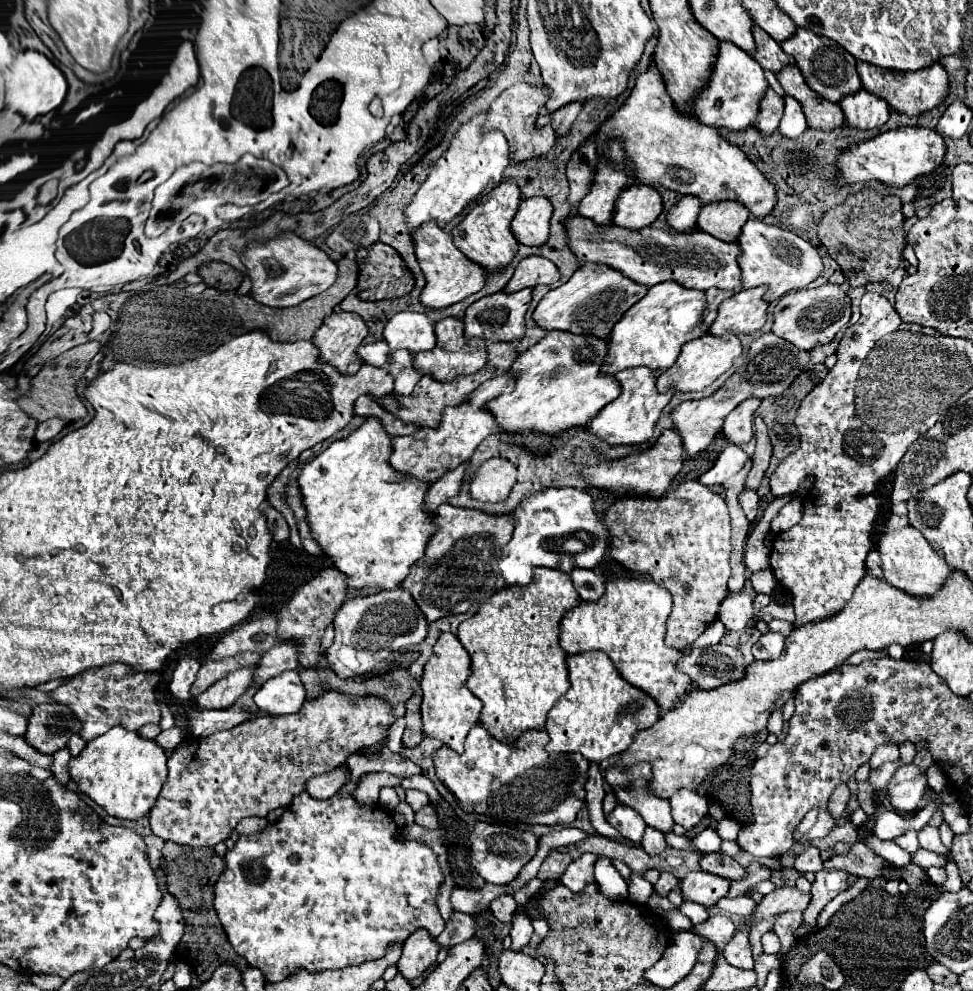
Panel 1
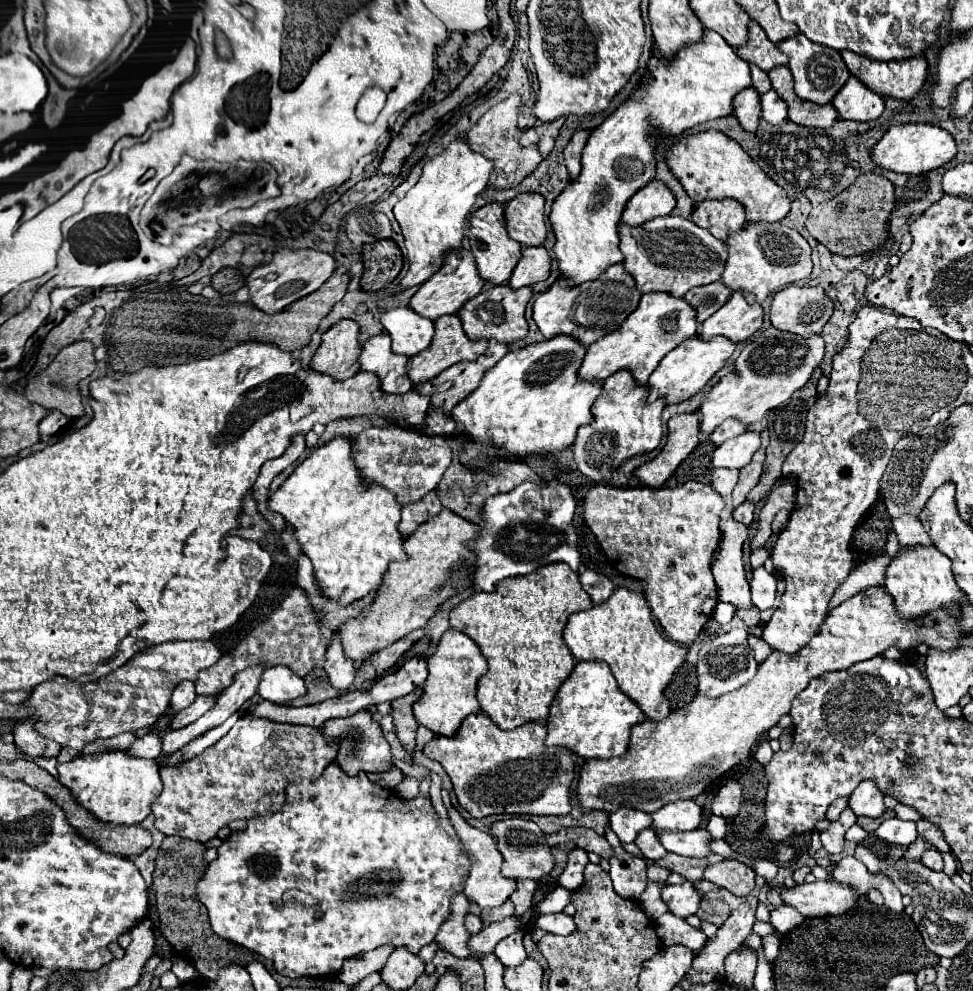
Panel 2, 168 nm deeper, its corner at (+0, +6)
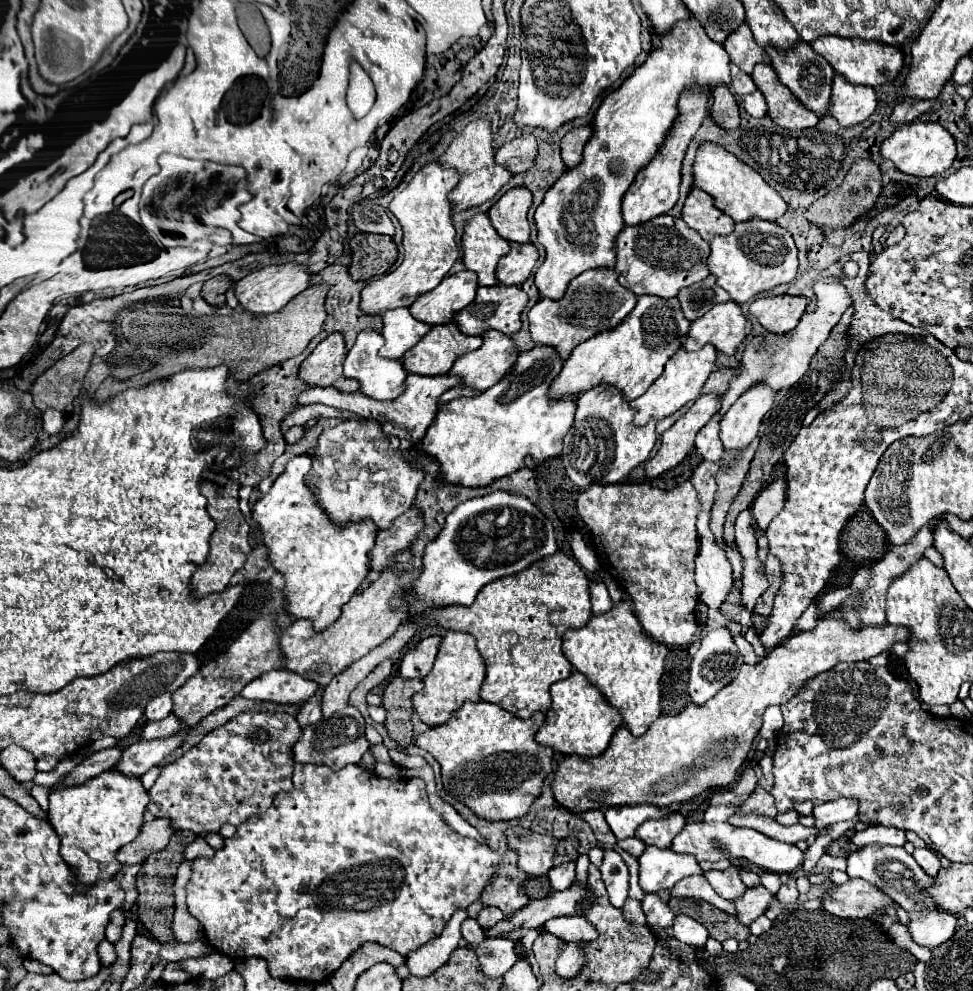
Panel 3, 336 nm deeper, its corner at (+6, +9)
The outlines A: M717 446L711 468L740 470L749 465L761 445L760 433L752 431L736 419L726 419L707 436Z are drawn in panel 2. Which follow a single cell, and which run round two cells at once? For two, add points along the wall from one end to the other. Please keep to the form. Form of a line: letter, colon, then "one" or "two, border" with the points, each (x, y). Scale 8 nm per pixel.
A: two, border (747, 428), (735, 436), (727, 438), (717, 447)

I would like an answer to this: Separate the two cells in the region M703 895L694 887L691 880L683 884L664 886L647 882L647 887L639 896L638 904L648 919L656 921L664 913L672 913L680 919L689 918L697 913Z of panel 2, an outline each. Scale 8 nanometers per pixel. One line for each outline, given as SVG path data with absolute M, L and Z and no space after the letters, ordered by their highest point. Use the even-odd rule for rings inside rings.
M689 879L679 885L665 884L661 893L661 899L664 906L667 906L668 913L685 920L697 913L701 898L703 895L696 890L694 882Z
M647 882L647 887L644 888L642 895L639 896L640 910L652 921L656 921L658 917L668 912L667 906L664 906L661 899L662 889L663 886L658 883Z

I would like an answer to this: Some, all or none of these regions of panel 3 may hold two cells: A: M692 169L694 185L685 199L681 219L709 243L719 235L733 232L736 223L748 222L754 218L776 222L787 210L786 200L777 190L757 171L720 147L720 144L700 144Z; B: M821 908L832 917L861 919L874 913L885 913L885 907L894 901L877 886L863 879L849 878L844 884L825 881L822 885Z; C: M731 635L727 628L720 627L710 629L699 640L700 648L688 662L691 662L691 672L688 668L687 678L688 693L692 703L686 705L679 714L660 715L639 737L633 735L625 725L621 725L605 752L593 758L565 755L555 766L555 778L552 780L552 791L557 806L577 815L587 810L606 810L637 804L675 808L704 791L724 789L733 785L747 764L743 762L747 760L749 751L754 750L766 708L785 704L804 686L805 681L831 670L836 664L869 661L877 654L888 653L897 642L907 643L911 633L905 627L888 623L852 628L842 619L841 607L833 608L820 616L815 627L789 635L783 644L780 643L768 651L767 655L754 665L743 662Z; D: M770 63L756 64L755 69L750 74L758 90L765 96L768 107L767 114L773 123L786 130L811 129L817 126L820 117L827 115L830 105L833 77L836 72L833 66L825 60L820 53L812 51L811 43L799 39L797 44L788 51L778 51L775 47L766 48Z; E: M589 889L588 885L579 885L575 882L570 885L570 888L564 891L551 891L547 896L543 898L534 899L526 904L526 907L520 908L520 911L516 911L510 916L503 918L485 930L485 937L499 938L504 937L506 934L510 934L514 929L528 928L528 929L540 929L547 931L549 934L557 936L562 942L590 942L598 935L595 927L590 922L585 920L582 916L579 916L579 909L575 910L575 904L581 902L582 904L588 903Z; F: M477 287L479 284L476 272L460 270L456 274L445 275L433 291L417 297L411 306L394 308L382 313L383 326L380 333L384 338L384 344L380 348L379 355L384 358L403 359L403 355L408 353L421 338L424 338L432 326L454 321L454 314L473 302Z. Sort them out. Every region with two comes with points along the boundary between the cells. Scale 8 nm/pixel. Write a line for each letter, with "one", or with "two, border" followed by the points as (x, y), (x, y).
A: two, border (693, 187), (706, 191), (714, 199), (714, 203), (736, 222)
B: one
C: two, border (743, 662), (739, 666), (736, 676), (712, 697), (704, 703), (692, 703)
D: two, border (770, 62), (777, 78), (807, 108), (811, 109), (819, 117)
E: two, border (577, 915), (556, 915), (550, 918), (542, 926), (542, 929)
F: two, border (408, 307), (408, 310), (414, 317), (431, 326)

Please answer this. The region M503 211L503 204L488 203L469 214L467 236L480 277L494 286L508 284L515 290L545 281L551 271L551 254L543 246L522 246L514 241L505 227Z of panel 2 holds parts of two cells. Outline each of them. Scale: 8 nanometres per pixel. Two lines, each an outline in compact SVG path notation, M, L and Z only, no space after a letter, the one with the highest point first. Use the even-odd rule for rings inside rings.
M488 203L480 209L469 214L467 220L467 236L470 243L470 253L475 258L475 264L480 277L484 282L501 285L508 284L513 269L521 259L522 245L509 236L505 227L503 217L504 205L499 203Z
M522 246L519 259L508 285L511 289L536 285L550 275L551 254L543 246Z

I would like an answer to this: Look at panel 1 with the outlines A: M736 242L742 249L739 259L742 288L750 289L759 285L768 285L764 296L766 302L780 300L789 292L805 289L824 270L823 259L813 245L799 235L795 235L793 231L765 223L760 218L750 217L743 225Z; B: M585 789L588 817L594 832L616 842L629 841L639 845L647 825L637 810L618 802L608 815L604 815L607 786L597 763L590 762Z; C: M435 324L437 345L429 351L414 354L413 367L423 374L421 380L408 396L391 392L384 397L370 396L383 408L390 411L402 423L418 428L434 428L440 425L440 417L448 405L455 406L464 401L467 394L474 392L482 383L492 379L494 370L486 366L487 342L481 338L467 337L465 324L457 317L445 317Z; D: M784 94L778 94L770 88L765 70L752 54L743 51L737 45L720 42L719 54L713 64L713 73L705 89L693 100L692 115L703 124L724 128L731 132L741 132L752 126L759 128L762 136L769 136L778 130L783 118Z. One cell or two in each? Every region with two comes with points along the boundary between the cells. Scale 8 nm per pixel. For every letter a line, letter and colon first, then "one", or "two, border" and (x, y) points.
A: one
B: two, border (606, 815), (608, 823), (624, 840)
C: two, border (485, 366), (470, 375), (455, 376), (448, 381), (436, 380), (430, 374), (423, 374)
D: two, border (770, 88), (764, 93), (758, 106), (758, 112), (755, 117), (756, 125)

